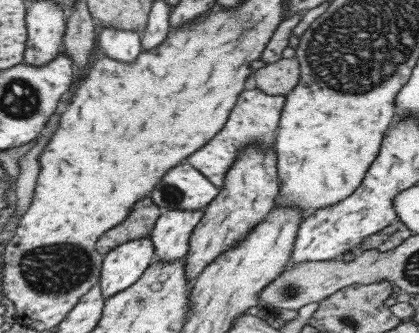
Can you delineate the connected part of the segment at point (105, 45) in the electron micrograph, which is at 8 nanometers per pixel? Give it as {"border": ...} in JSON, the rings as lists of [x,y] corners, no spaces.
{"border":[[[113,27],[102,29],[97,43],[98,52],[121,63],[133,63],[141,51],[135,31],[121,31]]]}

